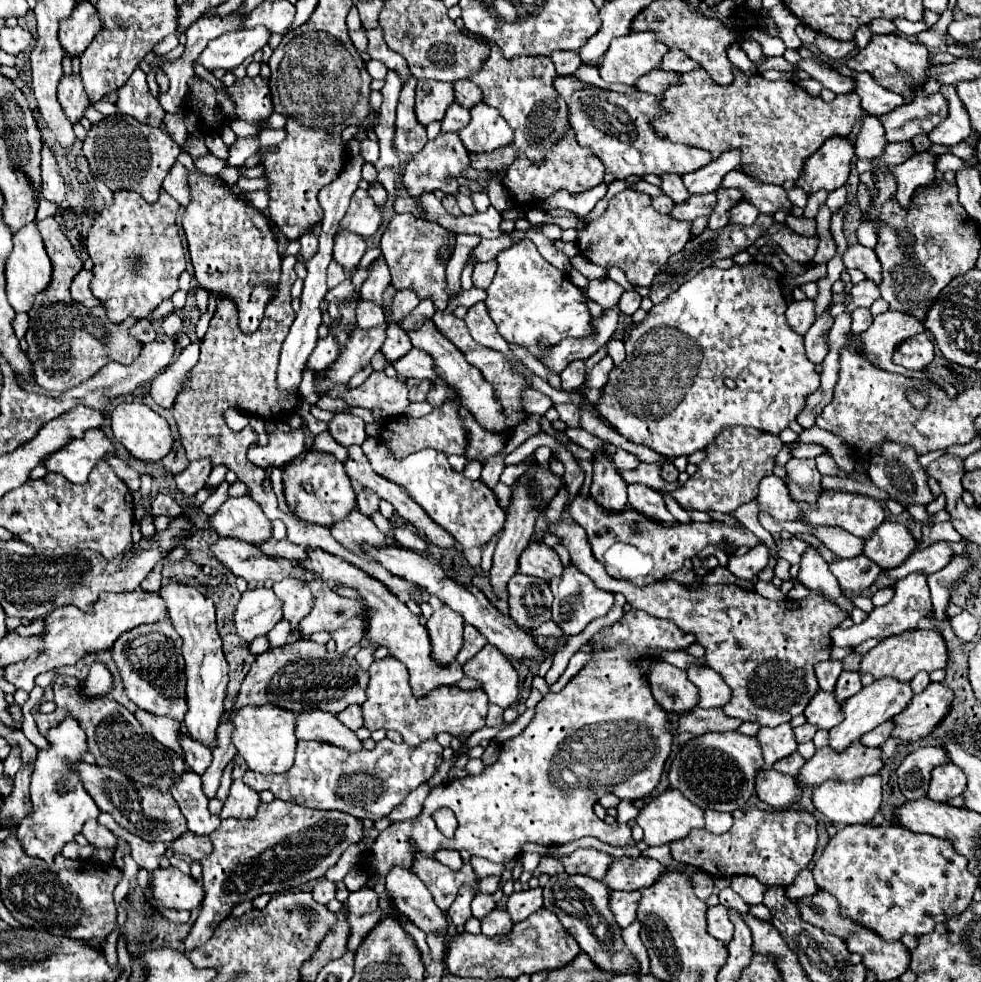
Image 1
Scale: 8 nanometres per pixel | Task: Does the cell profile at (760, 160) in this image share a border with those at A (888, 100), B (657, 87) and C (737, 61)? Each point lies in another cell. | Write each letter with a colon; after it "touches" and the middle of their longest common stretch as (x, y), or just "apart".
A: touches (860, 103)
B: touches (671, 83)
C: touches (746, 73)

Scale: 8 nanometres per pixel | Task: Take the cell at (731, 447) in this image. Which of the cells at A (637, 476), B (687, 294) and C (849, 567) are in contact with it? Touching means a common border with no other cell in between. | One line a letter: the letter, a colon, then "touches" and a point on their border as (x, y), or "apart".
A: touches (670, 490)
B: touches (743, 425)
C: apart

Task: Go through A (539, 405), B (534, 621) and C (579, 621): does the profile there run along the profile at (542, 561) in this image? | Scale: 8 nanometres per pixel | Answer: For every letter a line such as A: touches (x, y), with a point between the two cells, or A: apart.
A: apart
B: touches (533, 577)
C: touches (557, 577)

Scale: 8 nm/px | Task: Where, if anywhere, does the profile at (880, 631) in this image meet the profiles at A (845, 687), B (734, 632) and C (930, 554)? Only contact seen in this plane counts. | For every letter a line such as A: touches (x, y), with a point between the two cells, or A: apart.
A: apart
B: touches (830, 634)
C: touches (914, 572)

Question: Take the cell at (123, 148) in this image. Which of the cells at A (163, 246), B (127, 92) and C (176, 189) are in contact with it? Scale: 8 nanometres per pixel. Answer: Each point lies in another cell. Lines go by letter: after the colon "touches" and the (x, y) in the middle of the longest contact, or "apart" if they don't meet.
A: touches (140, 195)
B: touches (138, 121)
C: touches (166, 175)

